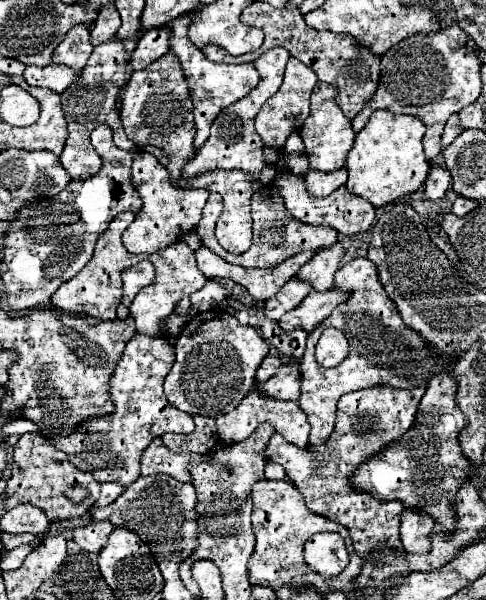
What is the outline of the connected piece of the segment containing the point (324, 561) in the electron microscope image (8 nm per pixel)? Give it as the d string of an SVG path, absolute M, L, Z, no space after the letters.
M321 532L305 544L305 562L323 576L337 576L349 562L345 542L337 532Z

